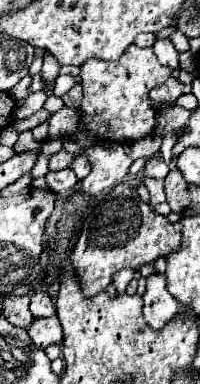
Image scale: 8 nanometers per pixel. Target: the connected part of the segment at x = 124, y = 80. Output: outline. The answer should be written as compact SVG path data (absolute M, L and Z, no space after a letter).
M131 44L127 52L115 62L105 60L87 60L81 68L81 86L83 86L83 102L79 106L79 122L75 132L67 138L75 142L81 134L91 134L103 142L131 142L139 138L153 136L155 132L155 108L151 104L149 92L173 74L169 66L161 66L153 54L153 48L139 48Z

